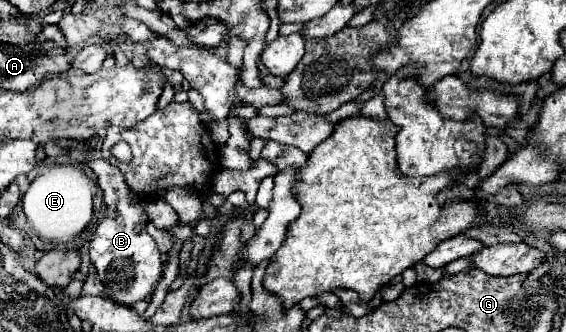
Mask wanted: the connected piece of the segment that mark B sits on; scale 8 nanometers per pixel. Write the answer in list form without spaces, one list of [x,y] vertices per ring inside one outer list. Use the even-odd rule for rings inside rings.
[[[87,148],[87,166],[95,172],[97,184],[103,190],[103,202],[107,206],[107,216],[99,222],[93,240],[89,242],[89,258],[97,268],[97,274],[105,286],[103,296],[113,300],[115,304],[131,306],[139,300],[145,300],[153,286],[161,278],[161,254],[155,240],[145,232],[147,214],[145,200],[139,200],[127,184],[117,166],[113,166],[107,158],[101,156],[99,148]]]

